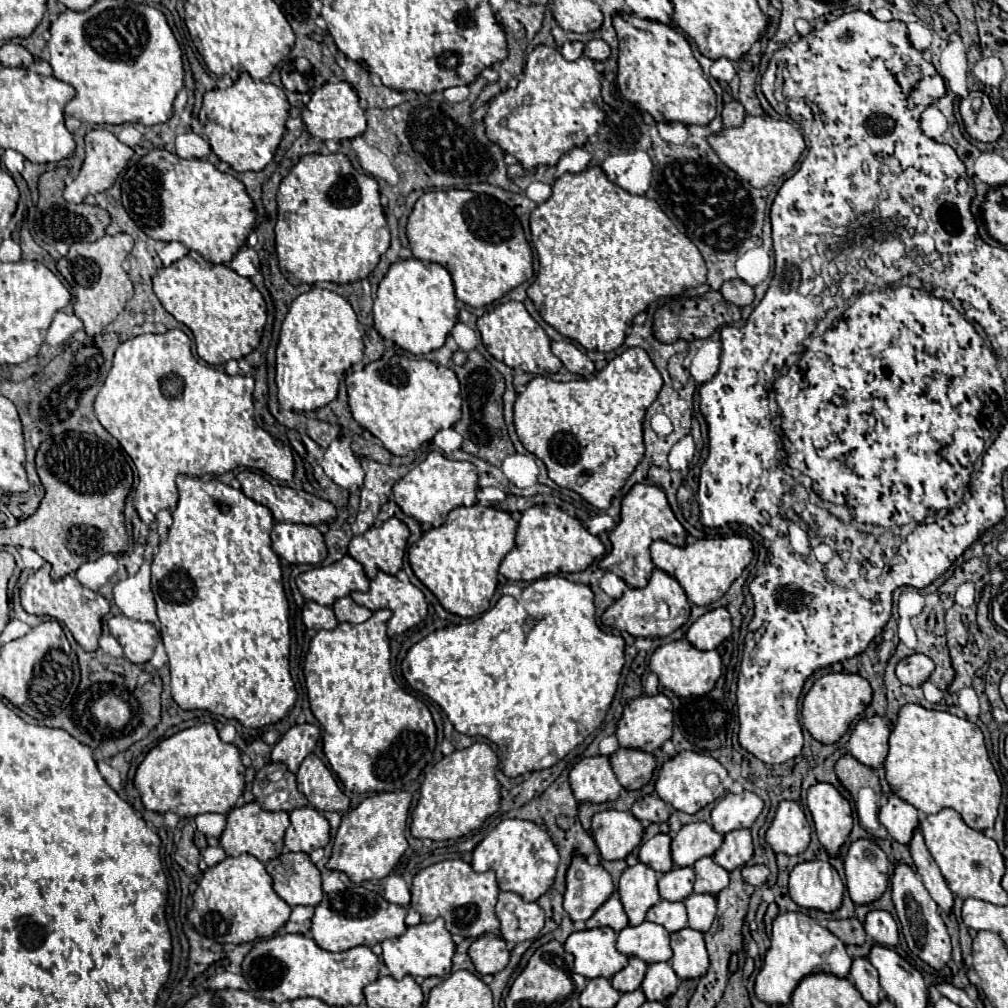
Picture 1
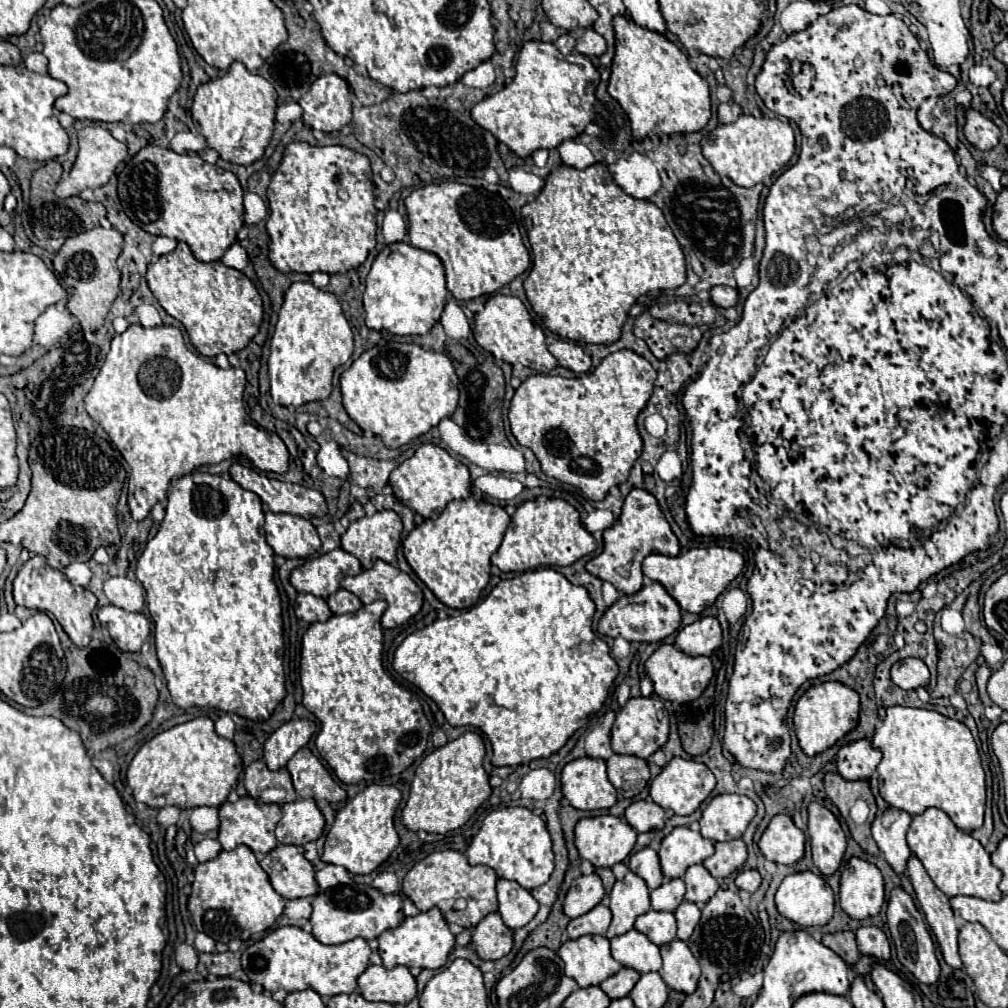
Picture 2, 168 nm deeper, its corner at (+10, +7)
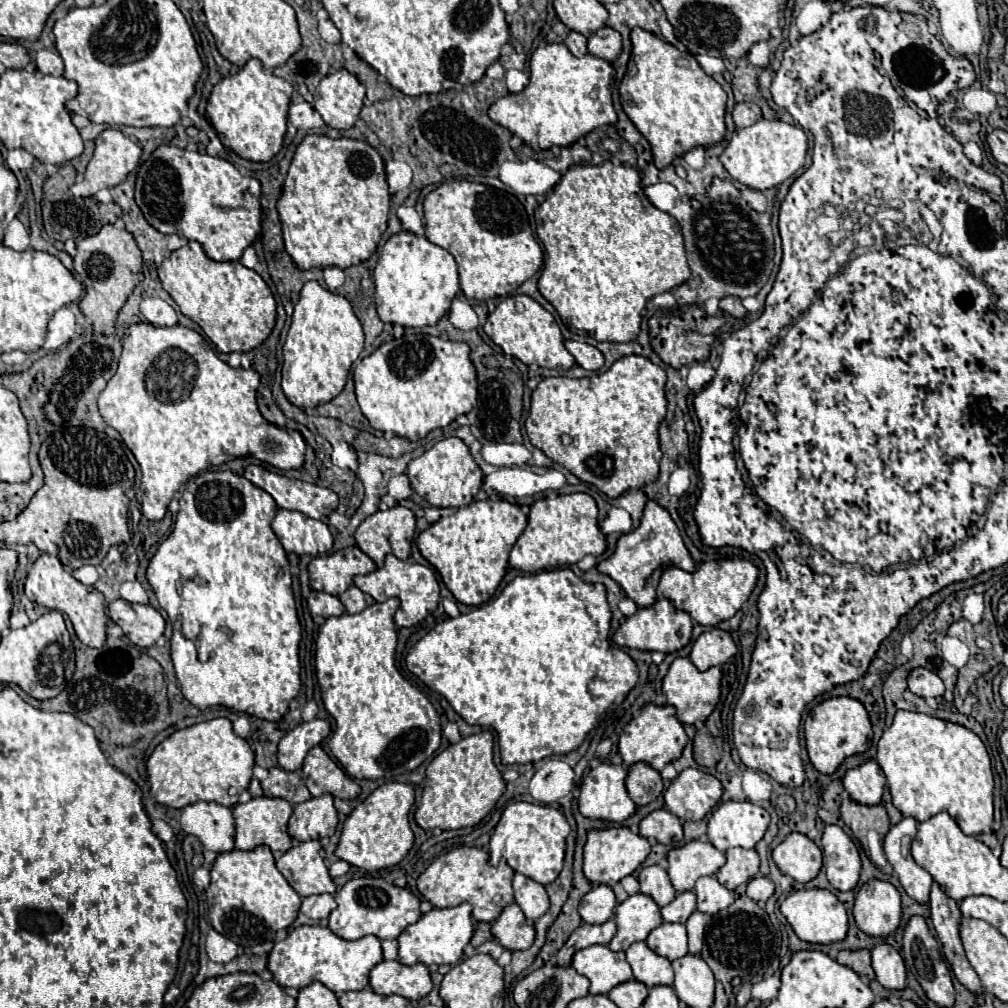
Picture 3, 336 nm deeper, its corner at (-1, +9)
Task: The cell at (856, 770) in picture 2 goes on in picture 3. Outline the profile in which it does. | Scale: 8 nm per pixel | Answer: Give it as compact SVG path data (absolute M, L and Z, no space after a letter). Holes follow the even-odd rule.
M870 758L864 764L850 768L842 782L852 800L860 804L878 804L882 798L886 778L878 762Z

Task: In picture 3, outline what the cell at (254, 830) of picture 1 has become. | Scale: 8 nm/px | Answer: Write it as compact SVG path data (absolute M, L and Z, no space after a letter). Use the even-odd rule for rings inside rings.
M252 798L246 804L236 804L232 808L236 820L236 848L240 850L254 850L260 844L266 844L272 852L286 852L292 846L292 838L286 832L288 818L292 816L292 804L282 798Z

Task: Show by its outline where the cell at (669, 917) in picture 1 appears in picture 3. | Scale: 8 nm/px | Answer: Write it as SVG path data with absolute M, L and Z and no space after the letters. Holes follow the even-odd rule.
M662 922L658 928L654 928L648 934L646 944L652 950L656 950L658 954L664 954L668 960L676 960L676 958L684 956L688 952L684 924L678 924L678 922Z

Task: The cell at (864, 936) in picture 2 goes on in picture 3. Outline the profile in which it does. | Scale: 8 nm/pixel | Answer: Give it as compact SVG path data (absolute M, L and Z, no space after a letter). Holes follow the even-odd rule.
M882 942L872 948L872 968L876 980L888 990L902 990L906 986L906 968L904 960L894 946Z

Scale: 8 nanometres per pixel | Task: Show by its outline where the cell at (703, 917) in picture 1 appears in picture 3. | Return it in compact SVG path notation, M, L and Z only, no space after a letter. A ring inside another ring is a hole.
M692 912L692 916L686 920L688 928L688 948L690 954L700 954L702 942L704 942L704 926L708 922L708 916L704 912Z

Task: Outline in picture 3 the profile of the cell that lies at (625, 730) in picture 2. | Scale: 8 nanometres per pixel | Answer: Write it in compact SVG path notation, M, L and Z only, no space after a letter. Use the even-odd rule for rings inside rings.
M646 704L636 718L632 718L626 728L620 734L618 740L618 752L624 760L626 766L634 762L648 762L652 768L662 770L668 762L680 758L684 746L688 742L688 736L682 728L682 724L676 718L676 708L666 704L666 706L656 706L656 704Z

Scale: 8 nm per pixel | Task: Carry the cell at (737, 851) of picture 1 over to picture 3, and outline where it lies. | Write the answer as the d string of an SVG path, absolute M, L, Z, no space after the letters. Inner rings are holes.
M728 848L726 864L716 872L716 878L728 890L736 890L740 884L746 884L758 874L760 856L754 848Z

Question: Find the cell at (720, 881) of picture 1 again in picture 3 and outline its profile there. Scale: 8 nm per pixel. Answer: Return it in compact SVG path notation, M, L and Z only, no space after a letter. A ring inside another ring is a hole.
M702 876L698 878L694 892L698 896L698 910L704 914L716 914L724 906L734 902L734 892L722 886L716 876Z

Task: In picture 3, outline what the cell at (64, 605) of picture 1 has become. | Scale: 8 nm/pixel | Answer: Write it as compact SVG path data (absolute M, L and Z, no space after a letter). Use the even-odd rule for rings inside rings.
M42 554L34 562L32 570L28 572L28 580L26 580L26 596L28 596L28 600L32 600L40 606L64 612L70 618L78 638L86 646L100 648L106 642L106 620L108 620L108 616L104 610L104 594L98 592L96 588L88 588L88 586L80 584L72 576L72 572L58 560L58 556Z

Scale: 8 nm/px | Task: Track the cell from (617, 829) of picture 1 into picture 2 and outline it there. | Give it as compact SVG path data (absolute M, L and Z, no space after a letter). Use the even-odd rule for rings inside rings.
M605 814L605 816L595 816L595 818L583 818L575 826L575 846L577 852L583 860L591 862L595 868L613 868L615 864L623 862L637 840L637 832L621 818Z

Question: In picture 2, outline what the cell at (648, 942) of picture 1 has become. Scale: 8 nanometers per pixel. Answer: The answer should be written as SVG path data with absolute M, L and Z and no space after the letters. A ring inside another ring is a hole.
M631 930L623 936L615 936L611 940L611 954L621 966L631 968L639 974L661 970L659 948L637 930Z

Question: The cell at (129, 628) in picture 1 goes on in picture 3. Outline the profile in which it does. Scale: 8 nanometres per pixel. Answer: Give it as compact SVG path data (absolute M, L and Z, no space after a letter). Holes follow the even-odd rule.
M114 600L108 610L108 616L140 648L150 648L164 634L166 622L162 614L148 604L130 604L126 600Z

